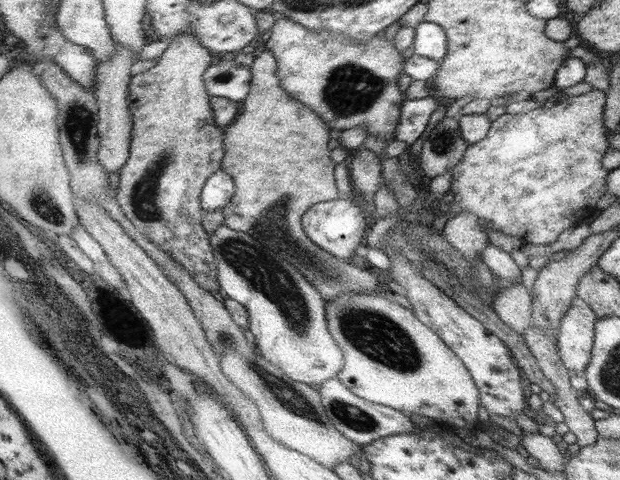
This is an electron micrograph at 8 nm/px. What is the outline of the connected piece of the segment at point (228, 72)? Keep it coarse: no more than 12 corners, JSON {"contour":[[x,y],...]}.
{"contour":[[215,58],[204,75],[211,97],[245,101],[250,66]]}

